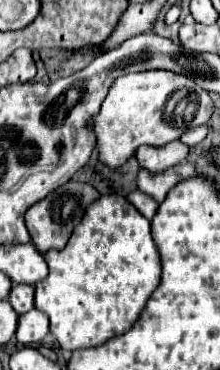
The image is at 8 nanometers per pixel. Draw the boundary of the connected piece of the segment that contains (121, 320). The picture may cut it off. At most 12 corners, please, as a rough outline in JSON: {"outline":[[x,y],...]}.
{"outline":[[91,203],[35,307],[61,349],[131,327],[161,279],[149,221]]}

